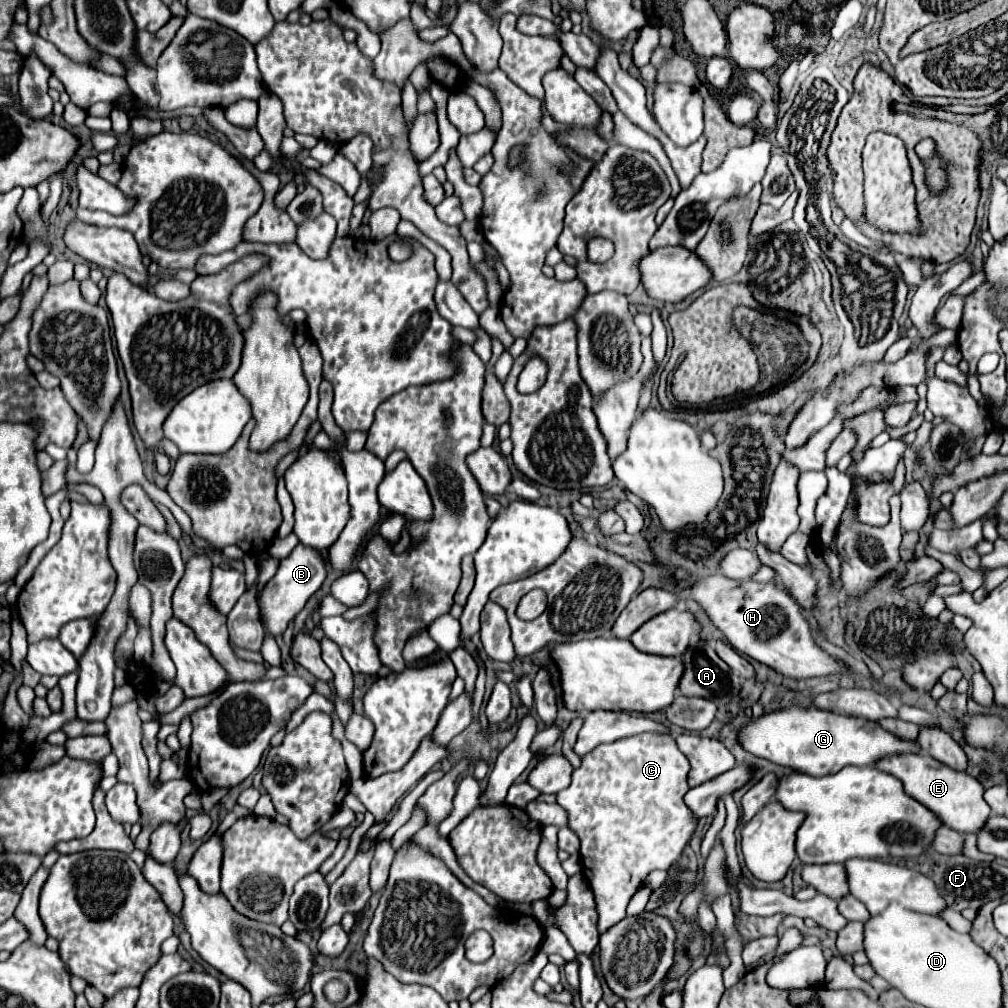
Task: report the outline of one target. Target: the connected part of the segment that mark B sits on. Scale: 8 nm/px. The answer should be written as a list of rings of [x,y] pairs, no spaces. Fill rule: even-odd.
[[[301,543],[291,551],[291,555],[287,559],[281,561],[277,575],[267,583],[267,587],[259,599],[261,617],[263,617],[263,625],[265,625],[267,633],[279,635],[287,629],[289,621],[305,607],[307,599],[323,585],[323,581],[327,577],[327,569],[329,569],[329,563],[317,549],[309,549]]]

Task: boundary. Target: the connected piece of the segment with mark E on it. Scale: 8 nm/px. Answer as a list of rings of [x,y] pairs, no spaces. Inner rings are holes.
[[[899,753],[897,757],[885,757],[885,761],[877,761],[875,767],[897,777],[909,797],[931,809],[943,825],[959,833],[977,833],[991,815],[991,809],[983,799],[985,789],[977,777],[969,777],[967,773],[949,769],[947,765],[925,753]]]

